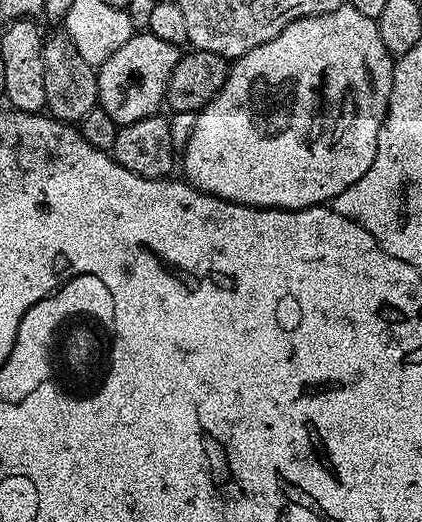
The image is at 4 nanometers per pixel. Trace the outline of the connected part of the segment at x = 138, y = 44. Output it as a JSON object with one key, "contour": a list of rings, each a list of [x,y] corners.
{"contour":[[[136,32],[114,56],[110,56],[97,69],[98,96],[96,101],[119,127],[134,124],[150,117],[165,105],[168,81],[178,64],[181,47],[166,44],[158,36]]]}

